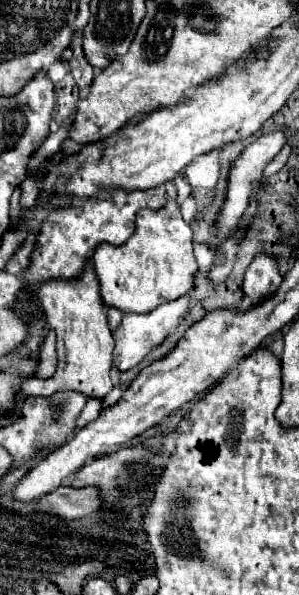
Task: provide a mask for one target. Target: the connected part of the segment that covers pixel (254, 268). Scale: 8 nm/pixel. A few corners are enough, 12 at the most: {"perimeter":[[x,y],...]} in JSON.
{"perimeter":[[259,253],[247,267],[243,295],[255,307],[275,295],[277,261]]}

